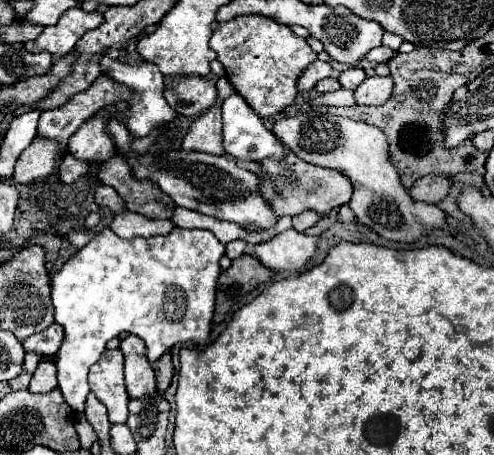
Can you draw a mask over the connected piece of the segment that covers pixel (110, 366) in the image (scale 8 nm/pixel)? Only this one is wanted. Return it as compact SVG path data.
M106 349L98 363L90 367L90 391L106 405L110 423L126 423L130 397L124 387L124 357L120 349Z

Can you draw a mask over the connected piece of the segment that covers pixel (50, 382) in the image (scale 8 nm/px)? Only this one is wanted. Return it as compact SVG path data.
M40 361L32 381L30 381L30 391L32 393L48 393L52 389L56 389L56 365L52 361Z

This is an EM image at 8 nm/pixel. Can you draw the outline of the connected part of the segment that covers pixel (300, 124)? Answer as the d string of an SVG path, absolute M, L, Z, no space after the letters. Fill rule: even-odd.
M296 115L278 119L272 133L282 141L284 147L288 147L306 163L330 167L350 177L354 195L348 207L356 213L360 223L368 225L378 235L390 241L416 243L422 235L446 225L446 213L440 207L410 199L388 159L388 143L378 127L336 115Z

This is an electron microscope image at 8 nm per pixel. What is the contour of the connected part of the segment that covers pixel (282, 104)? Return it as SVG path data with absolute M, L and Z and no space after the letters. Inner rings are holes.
M240 15L220 23L210 37L210 47L216 51L218 61L226 69L228 81L236 93L260 115L272 117L286 109L296 97L296 79L316 59L306 39L296 37L290 27L276 23L262 15Z

